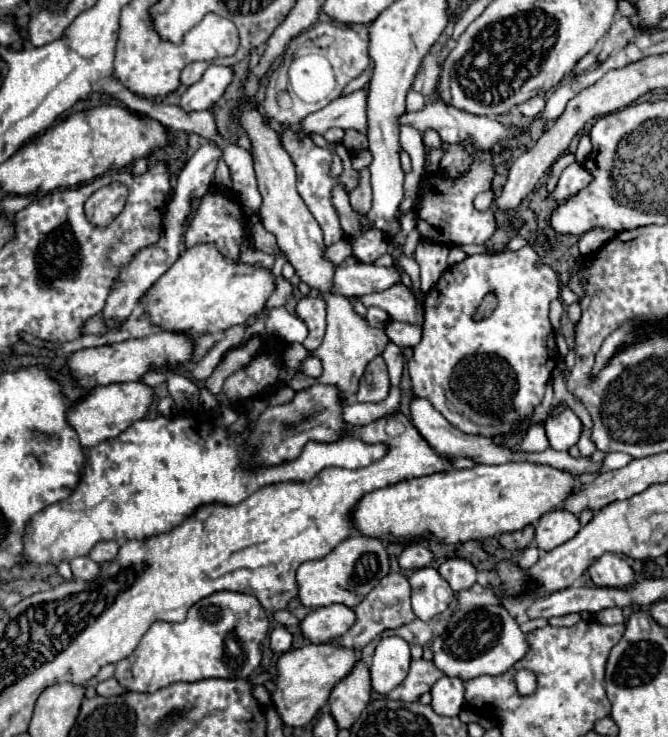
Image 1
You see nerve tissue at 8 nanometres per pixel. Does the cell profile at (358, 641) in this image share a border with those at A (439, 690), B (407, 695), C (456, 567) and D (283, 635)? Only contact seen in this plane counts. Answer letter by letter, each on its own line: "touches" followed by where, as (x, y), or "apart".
A: apart
B: apart
C: apart
D: apart

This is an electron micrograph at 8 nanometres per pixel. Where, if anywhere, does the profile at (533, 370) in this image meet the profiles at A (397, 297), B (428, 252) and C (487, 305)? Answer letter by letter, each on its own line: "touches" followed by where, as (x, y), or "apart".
A: touches (421, 314)
B: touches (438, 279)
C: touches (482, 300)

